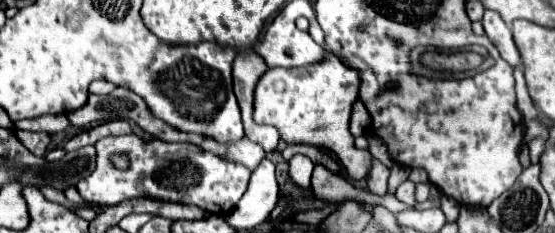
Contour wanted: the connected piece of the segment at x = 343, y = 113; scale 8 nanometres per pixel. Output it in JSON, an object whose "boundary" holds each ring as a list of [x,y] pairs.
{"boundary":[[[329,54],[319,66],[309,68],[269,68],[257,82],[253,100],[253,120],[277,128],[285,144],[307,144],[333,152],[341,170],[353,178],[363,180],[371,170],[371,154],[357,150],[353,136],[349,136],[351,106],[357,100],[359,76],[343,66],[343,62]]]}

